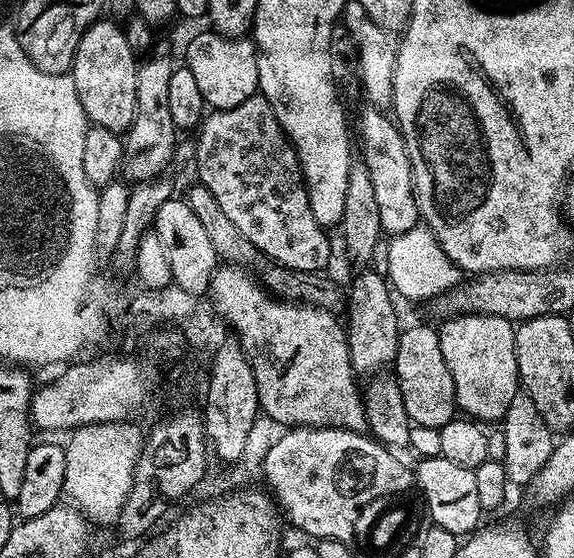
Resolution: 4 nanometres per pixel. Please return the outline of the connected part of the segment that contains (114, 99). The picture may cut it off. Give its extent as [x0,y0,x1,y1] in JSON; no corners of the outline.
[69,18,137,133]

